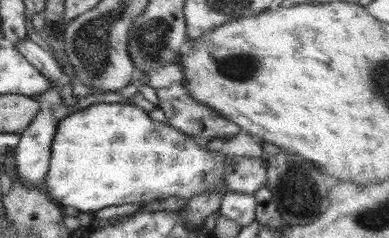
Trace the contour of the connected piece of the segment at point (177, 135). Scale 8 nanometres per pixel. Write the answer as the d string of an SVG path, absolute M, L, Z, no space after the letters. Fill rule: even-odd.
M130 103L94 104L71 113L58 122L51 141L48 172L42 186L60 206L73 207L82 213L133 202L148 204L169 196L190 200L206 191L222 190L223 195L230 192L226 189L225 155L204 149L199 139L191 139L190 135L167 123L155 122L142 108Z

